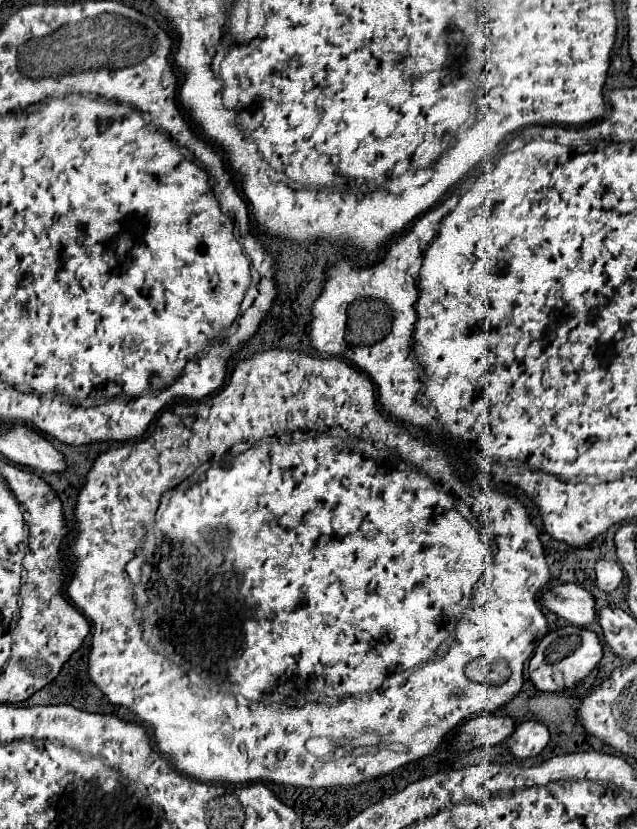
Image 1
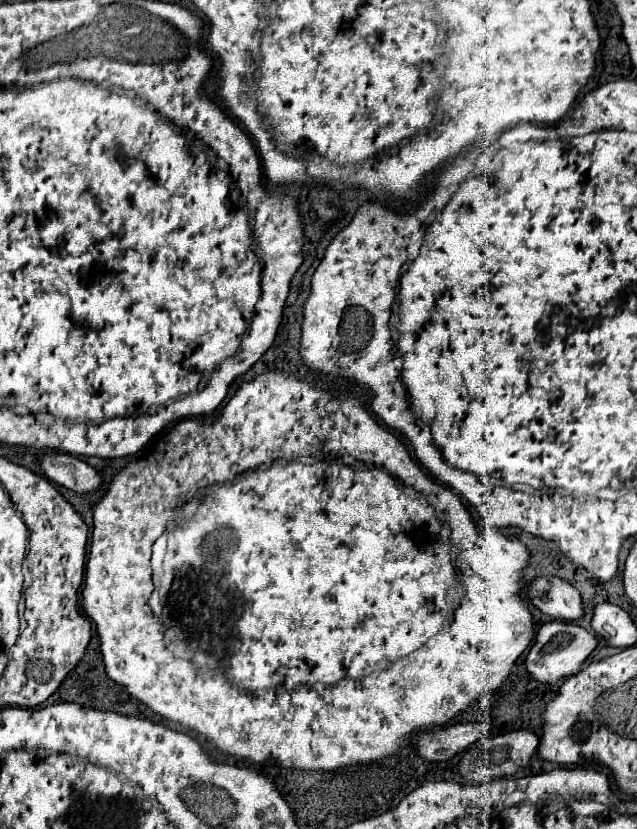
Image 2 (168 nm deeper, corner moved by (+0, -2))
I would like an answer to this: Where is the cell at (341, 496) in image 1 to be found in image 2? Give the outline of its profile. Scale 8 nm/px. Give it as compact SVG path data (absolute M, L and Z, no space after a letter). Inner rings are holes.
M266 372L266 374L260 374L260 376L256 376L256 378L254 378L254 380L252 380L252 382L248 382L248 384L242 384L242 386L240 386L240 388L238 388L238 392L236 392L236 394L234 394L234 398L232 398L232 400L230 400L230 402L228 402L228 404L226 404L226 406L224 406L224 410L222 410L222 414L220 414L220 416L218 416L218 418L206 418L206 420L198 420L198 418L188 418L188 420L182 420L182 422L178 422L178 424L176 424L176 426L174 426L174 428L172 428L172 430L170 430L170 432L168 432L168 436L166 436L166 440L164 440L164 442L162 442L162 446L160 446L160 448L156 448L156 450L154 450L154 458L162 458L162 460L164 460L164 462L156 462L156 464L154 464L154 466L152 466L152 468L154 468L154 470L148 470L148 466L150 466L150 458L152 458L152 456L146 456L146 458L140 458L140 460L138 460L138 462L132 462L132 464L130 464L130 466L128 466L128 468L124 468L124 470L120 470L120 472L118 472L118 474L116 474L116 476L114 476L114 480L112 480L112 484L110 484L110 488L108 488L108 492L106 492L106 494L104 494L104 498L102 498L102 500L100 500L100 502L98 502L98 504L96 504L96 506L94 506L94 532L92 532L92 546L90 546L90 554L88 554L88 558L90 558L90 562L86 562L86 578L84 578L84 590L82 590L82 604L84 604L84 610L86 610L86 614L88 614L88 616L90 616L90 618L92 618L92 620L94 620L94 622L96 622L96 630L98 630L98 636L100 636L100 650L102 650L102 656L104 656L104 666L106 666L106 674L108 674L108 676L110 676L110 678L112 678L112 680L114 680L114 682L116 682L116 684L120 684L120 686L124 686L124 688L126 688L126 690L128 690L128 694L132 694L132 696L136 696L136 698L138 698L138 700L140 700L140 702L144 702L144 704L146 704L146 706L148 706L148 708L152 708L152 710L154 710L154 712L156 712L156 714L160 714L160 716L164 716L164 718L168 718L168 720L174 720L174 722L180 722L180 724L182 724L182 726L186 726L186 728L190 728L190 730L194 730L194 732L198 732L198 734L204 734L204 736L206 736L206 738L208 738L208 740L210 740L210 742L212 742L212 744L214 744L214 748L216 748L216 750L218 750L218 752L224 752L224 754L230 754L230 756L234 756L234 758L238 758L238 760L248 760L248 762L256 762L256 764L266 764L266 762L274 762L274 764L278 764L278 766L282 766L282 768L300 768L300 770L338 770L338 768L342 768L342 766L350 766L350 764L366 764L366 762L372 762L372 760L378 760L378 758L384 758L384 756L392 756L392 754L396 754L396 752L398 752L398 750L400 750L400 748L404 748L404 746L406 746L406 744L410 744L410 742L412 742L412 738L414 738L414 736L416 736L416 734L418 734L418 732L420 732L420 730L428 730L428 728L432 728L432 726L436 726L436 724L438 724L438 726L444 726L444 724L446 724L446 722L448 722L448 720L450 720L450 718L454 718L454 716L456 716L456 714L458 714L458 712L462 712L462 710L466 710L466 706L468 706L468 704L470 704L470 702L474 702L474 700L476 700L476 698L478 698L478 696L480 696L480 694L484 694L484 692L486 692L486 690L496 690L496 688L500 688L500 686L502 686L502 682L504 682L504 680L506 680L506 678L508 678L508 674L510 674L510 670L512 670L512 664L514 664L514 662L516 662L516 658L518 658L518 656L520 656L520 654L522 654L522 652L524 652L524 650L526 650L526 648L528 648L528 644L530 644L530 640L532 640L532 638L534 638L534 624L532 624L532 614L530 614L530 612L528 612L528 608L526 608L526 604L525 604L525 600L524 600L524 597L523 597L523 596L521 596L521 594L523 594L523 592L522 592L522 591L523 591L523 589L524 589L524 588L528 588L528 586L529 586L529 585L530 585L530 582L532 582L532 580L526 580L526 574L524 574L524 572L526 572L526 564L528 564L528 558L530 558L530 554L528 554L528 550L526 550L526 548L524 548L524 546L522 546L522 542L520 542L520 540L518 540L518 537L516 537L516 536L514 536L514 535L512 535L512 536L511 536L511 535L510 535L510 534L509 534L509 532L504 532L504 528L493 528L493 532L491 532L491 538L485 538L485 537L486 537L486 536L484 536L484 535L483 535L483 533L481 533L481 532L479 532L479 530L478 530L478 528L477 528L477 525L476 525L476 523L475 523L475 522L474 522L474 521L471 521L471 520L473 520L473 518L472 518L472 516L471 516L471 514L470 514L470 512L469 512L469 511L468 511L468 514L464 514L464 526L458 526L458 528L456 528L456 526L454 526L454 528L450 528L450 526L448 526L448 524L446 524L446 522L444 522L444 518L442 518L442 514L440 514L440 512L438 512L438 510L436 510L436 506L434 506L434 498L436 498L436 500L438 500L438 502L440 502L440 504L442 504L442 506L444 506L444 508L442 508L442 512L446 512L446 508L452 508L452 506L446 506L446 502L448 502L448 504L454 504L454 502L456 502L456 494L454 494L454 492L444 492L444 488L442 488L442 486L440 486L440 484L438 484L438 482L436 482L436 480L432 480L432 478L430 478L430 476L428 476L428 474L426 474L426 472L424 472L424 470L422 470L422 468L420 468L420 466L418 466L418 464L414 464L414 462L412 462L412 458L410 458L410 454L408 454L408 450L406 450L406 446L404 446L404 444L402 444L402 442L400 442L400 440L398 440L398 438L396 438L396 436L394 436L394 434L392 434L392 432L390 432L390 430L386 430L386 428L382 428L382 426L380 426L380 424L378 424L378 422L376 422L376 420L374 420L374 416L372 416L372 414L370 414L370 412L368 412L368 410L366 410L366 408L364 408L364 406L362 406L362 402L360 402L360 400L358 400L358 398L356 398L356 396L334 396L334 394L332 394L332 392L328 392L328 390L322 390L322 386L316 386L316 384L320 384L320 382L304 382L304 380L298 380L298 378L296 378L296 376L292 376L292 374L286 374L286 372ZM200 488L208 488L208 490L206 490L206 492L204 492L204 494L202 494L202 496L196 496L196 498L194 498L194 500L198 500L198 502L196 502L196 504L198 504L198 508L196 508L196 510L194 510L194 514L186 514L186 516L184 516L184 520L182 520L182 522L180 522L180 518L182 518L182 512L178 512L178 508L182 508L182 506L184 506L184 504L186 504L186 502L190 502L190 498L192 498L192 496L194 496L194 494L196 494L196 492L198 492L198 490L200 490ZM168 522L180 522L180 526L174 526L174 528L172 528L172 530L170 530L170 532L168 532L168 552L166 552L166 558L164 558L164 576L162 576L162 588L160 588L160 598L162 598L162 602L164 602L164 604L166 604L166 600L168 600L168 604L170 604L170 620L172 620L172 622L163 622L163 620L162 620L162 624L161 624L161 620L158 620L158 618L156 618L156 616L154 616L154 612L152 612L152 610L150 610L150 606L148 606L148 604L146 604L146 602L148 602L148 598L150 598L150 594L152 594L152 590L154 590L154 584L152 584L152 566L150 566L150 556L152 556L152 544L154 544L154 542L156 542L156 540L158 540L158 538L160 538L160 536L162 536L162 534L164 534L164 532L166 532L166 530L168 530Z

